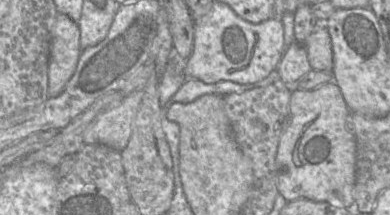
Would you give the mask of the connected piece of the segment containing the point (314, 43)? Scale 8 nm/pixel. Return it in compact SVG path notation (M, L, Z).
M319 26L314 33L307 36L303 43L312 70L332 71L333 49L330 35L324 26Z

